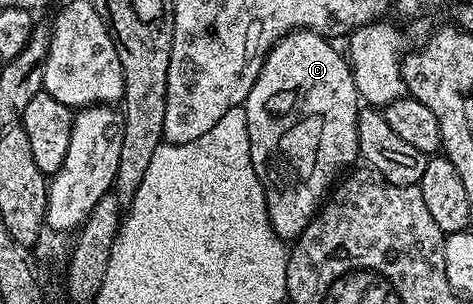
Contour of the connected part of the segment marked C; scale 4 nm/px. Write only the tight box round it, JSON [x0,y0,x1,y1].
[244,30,360,240]

